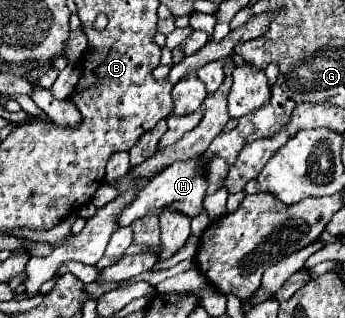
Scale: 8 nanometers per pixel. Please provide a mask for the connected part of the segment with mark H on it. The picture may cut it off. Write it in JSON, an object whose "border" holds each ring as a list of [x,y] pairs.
{"border":[[[200,158],[188,162],[176,162],[158,176],[154,176],[144,188],[140,188],[138,196],[134,198],[134,204],[130,204],[130,208],[126,208],[122,216],[118,216],[118,226],[130,226],[136,218],[142,218],[146,214],[160,214],[160,210],[164,208],[174,208],[174,212],[186,212],[186,216],[190,218],[198,216],[202,212],[202,200],[208,188],[208,180],[198,162]]]}

